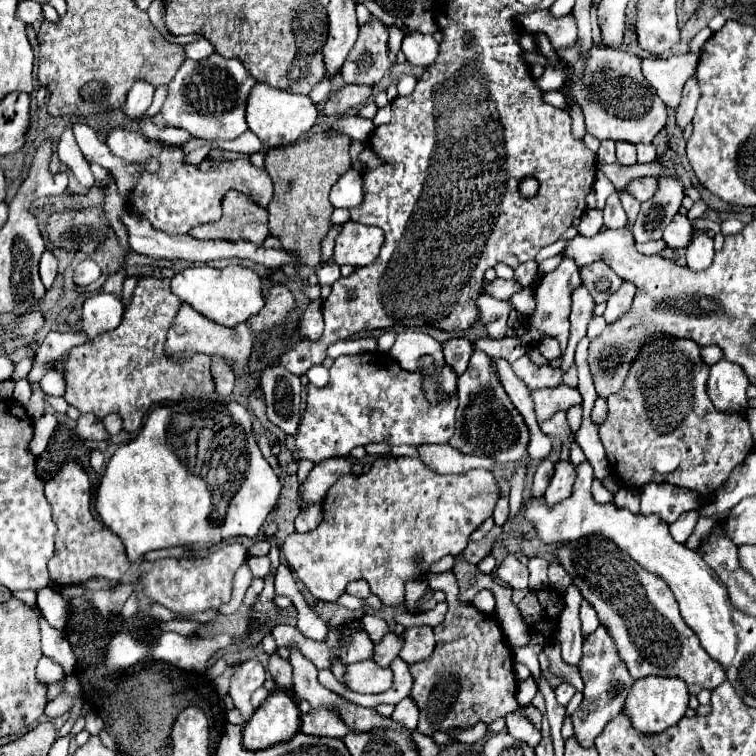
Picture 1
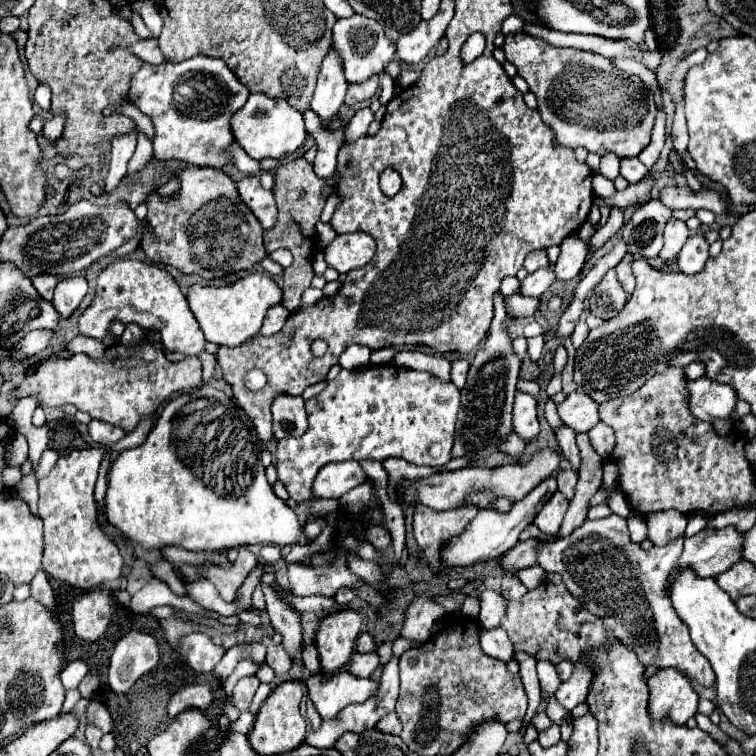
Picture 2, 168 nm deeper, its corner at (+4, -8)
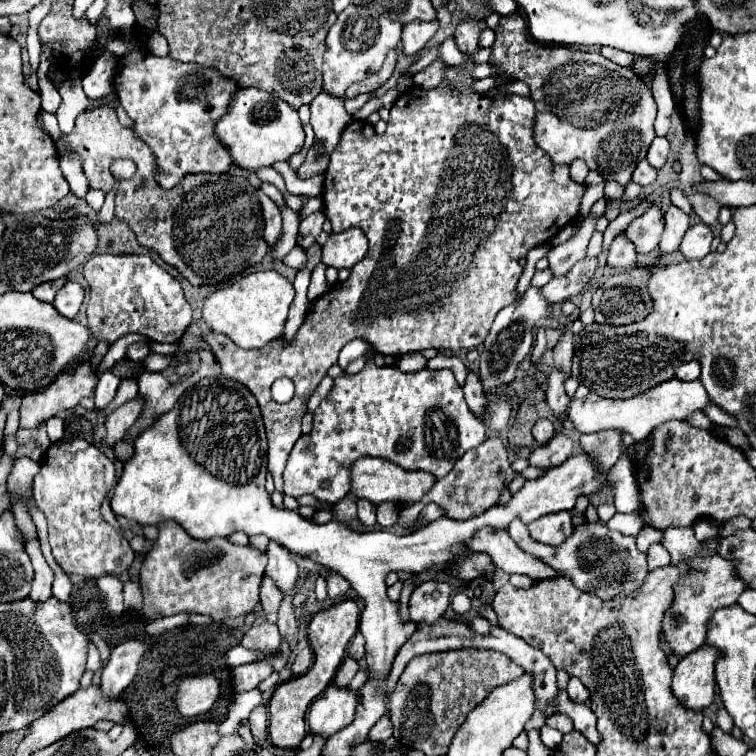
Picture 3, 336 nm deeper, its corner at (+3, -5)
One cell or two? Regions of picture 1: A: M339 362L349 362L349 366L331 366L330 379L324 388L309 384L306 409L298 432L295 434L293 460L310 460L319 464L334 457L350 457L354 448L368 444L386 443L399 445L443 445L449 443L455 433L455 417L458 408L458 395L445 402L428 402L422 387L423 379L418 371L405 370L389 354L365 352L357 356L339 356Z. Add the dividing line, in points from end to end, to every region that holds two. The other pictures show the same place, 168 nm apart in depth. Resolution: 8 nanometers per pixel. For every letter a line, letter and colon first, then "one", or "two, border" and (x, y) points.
A: one

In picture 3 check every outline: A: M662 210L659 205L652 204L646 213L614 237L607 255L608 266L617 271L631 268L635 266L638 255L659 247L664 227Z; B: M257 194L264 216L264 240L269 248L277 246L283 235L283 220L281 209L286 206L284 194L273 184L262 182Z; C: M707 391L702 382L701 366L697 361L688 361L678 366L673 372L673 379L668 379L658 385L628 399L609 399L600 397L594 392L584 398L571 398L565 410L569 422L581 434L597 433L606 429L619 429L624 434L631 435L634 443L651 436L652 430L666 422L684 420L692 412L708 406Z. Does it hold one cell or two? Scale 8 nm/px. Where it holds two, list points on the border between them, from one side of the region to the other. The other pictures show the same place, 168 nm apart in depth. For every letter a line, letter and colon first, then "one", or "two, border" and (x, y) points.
A: two, border (626, 231), (626, 236), (634, 245), (634, 249), (638, 254)
B: two, border (261, 188), (270, 198), (280, 209)
C: two, border (673, 377), (675, 376), (685, 381), (695, 378), (701, 379)

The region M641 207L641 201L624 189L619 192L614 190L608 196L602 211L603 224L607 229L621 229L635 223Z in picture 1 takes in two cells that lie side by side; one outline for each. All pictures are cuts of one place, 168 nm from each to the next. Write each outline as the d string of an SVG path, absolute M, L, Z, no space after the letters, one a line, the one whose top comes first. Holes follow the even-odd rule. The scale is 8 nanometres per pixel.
M627 189L620 192L620 200L623 209L625 209L625 212L627 213L628 225L630 226L635 223L635 219L637 219L641 207L641 201L639 201L638 198L635 198L635 196L632 196Z
M614 190L614 192L608 196L602 213L603 224L607 229L621 229L629 226L627 213L625 209L623 209L620 192L617 190Z

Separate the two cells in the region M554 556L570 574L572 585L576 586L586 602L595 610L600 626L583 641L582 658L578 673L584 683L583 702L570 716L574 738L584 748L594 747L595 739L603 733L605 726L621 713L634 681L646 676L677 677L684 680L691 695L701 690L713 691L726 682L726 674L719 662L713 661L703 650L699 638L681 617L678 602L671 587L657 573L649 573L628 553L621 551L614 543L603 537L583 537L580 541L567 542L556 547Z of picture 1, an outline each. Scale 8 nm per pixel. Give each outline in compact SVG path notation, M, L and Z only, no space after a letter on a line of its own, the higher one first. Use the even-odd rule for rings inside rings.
M598 536L557 546L554 556L595 610L600 625L607 627L634 681L646 676L681 678L693 696L703 689L713 691L726 682L725 670L703 650L697 635L683 621L671 587L659 574L649 573L628 553Z
M602 625L583 641L578 673L584 683L583 702L570 717L573 720L574 738L580 746L588 749L594 747L595 739L603 733L605 726L623 711L634 679L630 676L627 665L619 657L617 647L610 638L607 627Z

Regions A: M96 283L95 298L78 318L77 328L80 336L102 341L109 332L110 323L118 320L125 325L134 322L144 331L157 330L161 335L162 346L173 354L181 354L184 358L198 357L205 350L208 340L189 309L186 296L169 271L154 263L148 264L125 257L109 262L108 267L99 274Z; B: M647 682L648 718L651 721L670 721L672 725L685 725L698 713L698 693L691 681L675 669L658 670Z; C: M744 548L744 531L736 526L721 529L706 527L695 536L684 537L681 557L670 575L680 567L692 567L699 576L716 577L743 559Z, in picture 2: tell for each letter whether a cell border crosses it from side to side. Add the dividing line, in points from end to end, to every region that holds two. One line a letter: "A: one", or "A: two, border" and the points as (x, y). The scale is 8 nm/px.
A: one
B: one
C: one

